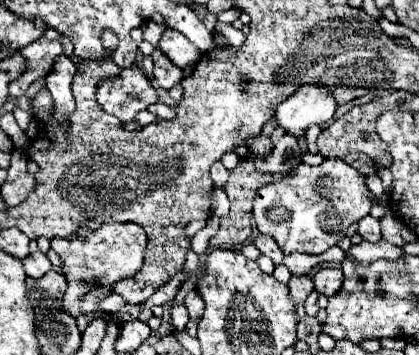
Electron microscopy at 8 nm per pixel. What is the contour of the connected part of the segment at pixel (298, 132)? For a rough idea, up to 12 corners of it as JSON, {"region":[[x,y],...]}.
{"region":[[303,86],[277,106],[277,128],[303,140],[337,106],[329,92]]}

